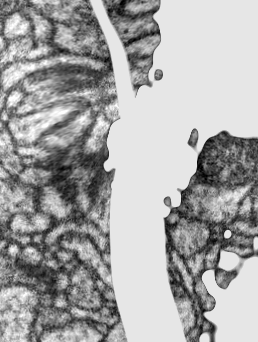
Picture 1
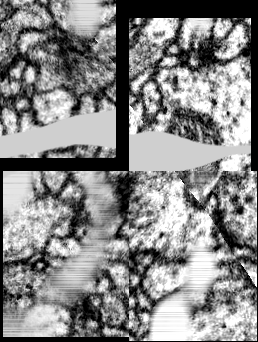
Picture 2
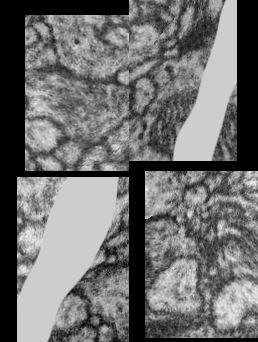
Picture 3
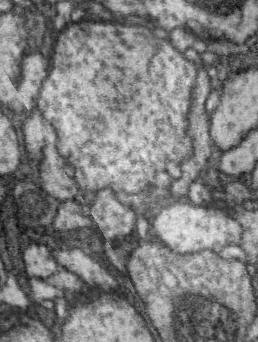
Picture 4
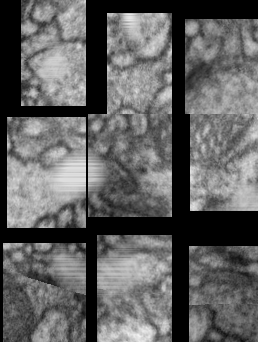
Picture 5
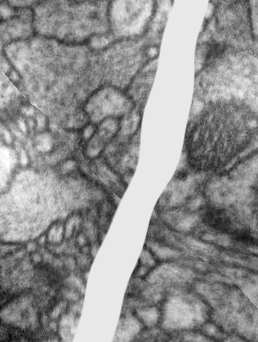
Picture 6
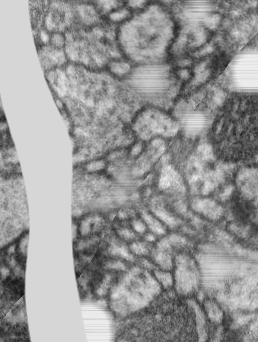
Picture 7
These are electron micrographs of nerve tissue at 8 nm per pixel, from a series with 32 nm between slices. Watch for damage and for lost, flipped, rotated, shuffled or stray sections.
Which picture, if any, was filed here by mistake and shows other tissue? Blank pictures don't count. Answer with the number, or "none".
4

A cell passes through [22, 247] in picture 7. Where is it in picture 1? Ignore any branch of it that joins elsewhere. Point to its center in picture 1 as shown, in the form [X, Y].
[23, 224]

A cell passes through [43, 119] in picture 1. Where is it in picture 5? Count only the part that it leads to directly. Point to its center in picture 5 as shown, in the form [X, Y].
[36, 127]

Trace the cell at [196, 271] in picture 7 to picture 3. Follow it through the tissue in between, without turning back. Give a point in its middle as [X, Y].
[69, 314]

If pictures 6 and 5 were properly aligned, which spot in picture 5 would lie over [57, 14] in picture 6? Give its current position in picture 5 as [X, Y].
[81, 16]

